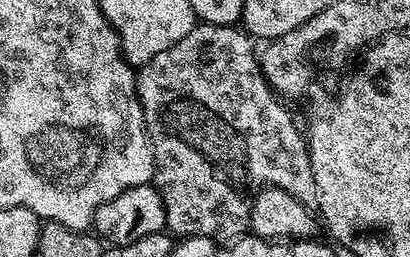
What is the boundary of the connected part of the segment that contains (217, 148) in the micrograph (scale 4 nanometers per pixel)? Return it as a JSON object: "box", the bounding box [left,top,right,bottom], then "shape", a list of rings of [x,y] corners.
{"box":[136,23,318,239],"shape":[[[198,23],[180,43],[152,55],[137,70],[136,91],[156,162],[153,184],[164,203],[166,229],[179,238],[234,239],[245,234],[254,195],[260,189],[283,189],[303,203],[313,202],[318,196],[307,138],[262,76],[253,44],[250,34],[241,28]]]}

